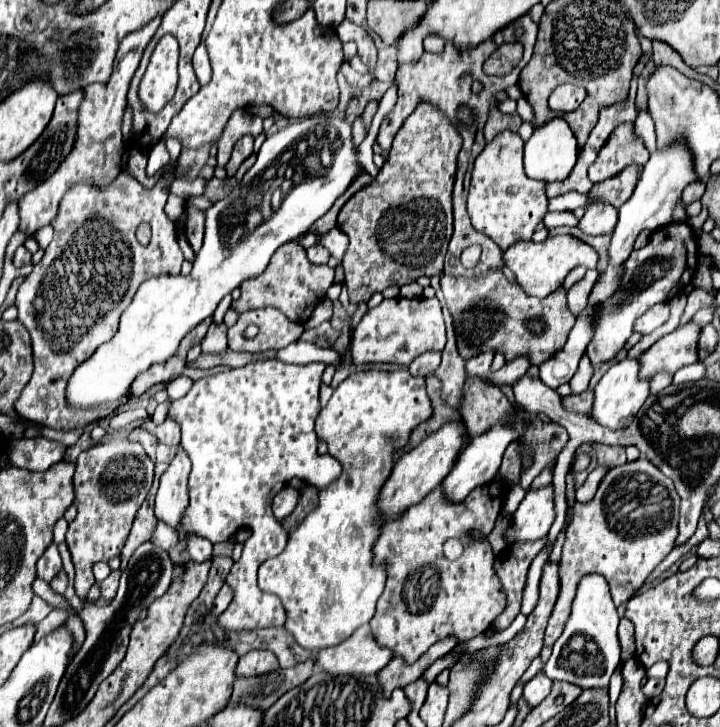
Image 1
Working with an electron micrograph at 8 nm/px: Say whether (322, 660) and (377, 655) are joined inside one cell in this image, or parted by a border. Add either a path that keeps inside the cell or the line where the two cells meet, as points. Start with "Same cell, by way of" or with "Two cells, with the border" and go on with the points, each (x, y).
Same cell, by way of (349, 662)

